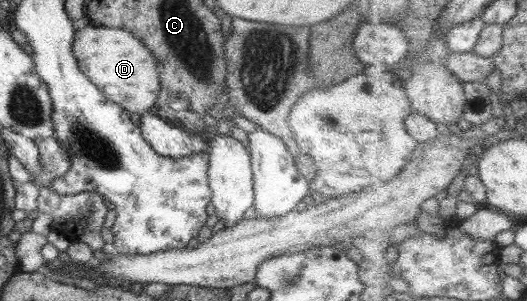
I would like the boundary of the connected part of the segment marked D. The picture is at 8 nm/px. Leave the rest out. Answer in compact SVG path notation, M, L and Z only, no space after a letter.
M87 22L74 30L71 51L79 71L103 94L103 97L127 113L143 116L153 106L159 94L156 61L146 47L129 34L115 27L103 27Z

